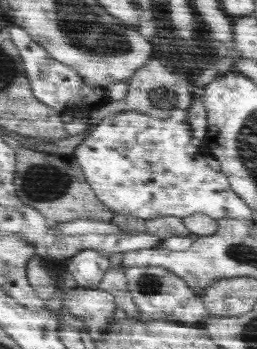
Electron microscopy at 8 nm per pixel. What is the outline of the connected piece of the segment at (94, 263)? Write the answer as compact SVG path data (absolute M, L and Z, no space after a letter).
M86 249L65 261L65 271L74 276L76 288L97 288L105 271L110 267L108 259L108 256Z

